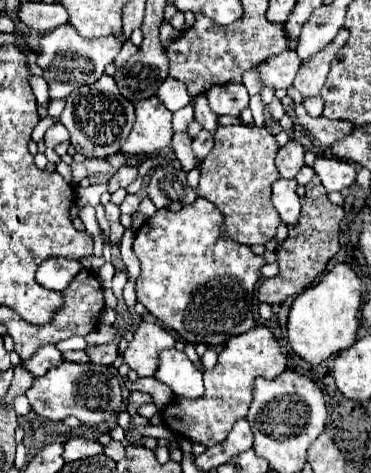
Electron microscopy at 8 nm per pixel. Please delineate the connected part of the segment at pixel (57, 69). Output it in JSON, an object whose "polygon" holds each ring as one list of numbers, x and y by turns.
{"polygon":[[70,23,60,25,54,31,46,33,38,47,38,65,44,69,44,79,48,81,48,87,50,87,50,99,68,97,70,91,82,85,92,85,96,79,104,75,104,69,114,61,122,45,124,45,124,33,86,39,78,35,78,31,70,27]]}

